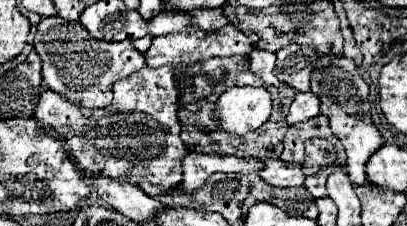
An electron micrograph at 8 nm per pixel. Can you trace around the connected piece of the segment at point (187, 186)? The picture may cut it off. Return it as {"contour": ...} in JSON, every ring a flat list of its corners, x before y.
{"contour":[[187,153,183,159,183,183,185,191,193,191,203,185,203,181,213,173,259,173,263,163,259,159,241,159,227,155,205,155,205,153]]}

